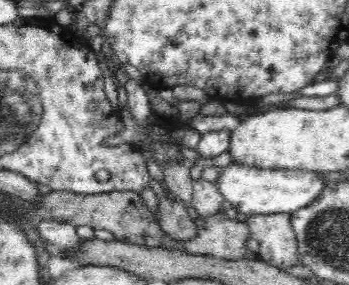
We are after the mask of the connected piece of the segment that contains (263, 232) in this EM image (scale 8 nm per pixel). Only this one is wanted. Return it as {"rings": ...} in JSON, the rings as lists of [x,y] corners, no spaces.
{"rings":[[[249,214],[245,223],[251,238],[258,241],[258,257],[276,267],[301,264],[290,214]]]}

